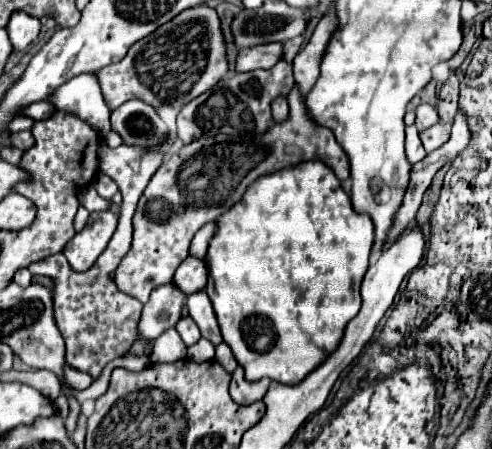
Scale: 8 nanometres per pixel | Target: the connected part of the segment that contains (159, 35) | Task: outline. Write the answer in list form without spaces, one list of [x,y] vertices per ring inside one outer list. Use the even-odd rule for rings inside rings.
[[[199,4],[199,6],[193,6],[191,10],[183,10],[183,14],[177,14],[171,22],[165,22],[163,26],[159,26],[155,34],[149,34],[147,38],[141,38],[139,42],[135,42],[135,46],[131,46],[131,50],[123,60],[111,66],[103,66],[103,70],[97,72],[97,80],[109,110],[119,108],[123,102],[131,98],[139,98],[153,108],[159,108],[163,104],[181,108],[187,102],[191,102],[191,98],[197,98],[199,94],[215,86],[227,72],[229,72],[229,60],[227,60],[221,20],[215,8],[207,4]]]

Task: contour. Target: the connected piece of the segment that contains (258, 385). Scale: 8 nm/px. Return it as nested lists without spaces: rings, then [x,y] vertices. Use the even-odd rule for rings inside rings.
[[[237,368],[231,378],[231,388],[229,394],[237,404],[253,404],[257,400],[263,400],[263,394],[267,394],[271,380],[261,378],[259,382],[247,382],[243,378],[243,370]]]

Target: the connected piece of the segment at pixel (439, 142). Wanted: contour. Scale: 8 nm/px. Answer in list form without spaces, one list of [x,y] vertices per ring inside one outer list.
[[[435,124],[435,126],[421,132],[421,142],[423,142],[427,152],[437,150],[439,146],[443,146],[447,142],[447,138],[449,138],[449,132],[441,124]]]

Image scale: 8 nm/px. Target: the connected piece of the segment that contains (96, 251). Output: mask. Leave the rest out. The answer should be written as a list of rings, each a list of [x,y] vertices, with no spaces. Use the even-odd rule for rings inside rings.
[[[111,210],[91,212],[87,226],[81,232],[77,232],[63,250],[73,270],[83,272],[93,266],[93,262],[107,248],[117,222],[119,222],[119,214]]]

